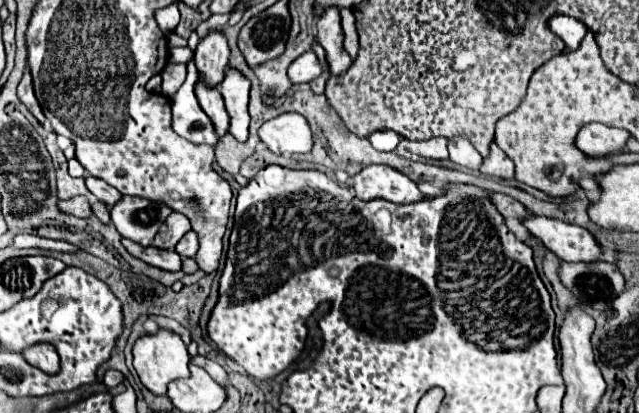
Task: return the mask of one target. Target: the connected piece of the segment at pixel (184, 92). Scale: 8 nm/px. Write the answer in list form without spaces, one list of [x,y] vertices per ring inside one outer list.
[[[188,63],[188,77],[184,85],[178,89],[178,93],[172,97],[172,129],[192,141],[192,143],[218,143],[218,133],[210,121],[210,117],[202,111],[198,105],[198,99],[194,95],[194,81],[198,79],[198,71],[194,63]]]

